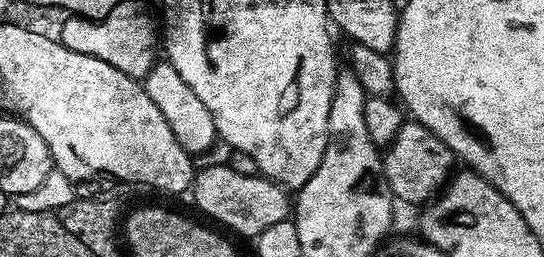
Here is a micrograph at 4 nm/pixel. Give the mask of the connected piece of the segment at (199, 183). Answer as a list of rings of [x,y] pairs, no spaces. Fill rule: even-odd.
[[[229,163],[224,165],[207,164],[206,169],[199,168],[192,182],[192,194],[198,209],[211,217],[211,222],[219,221],[230,229],[235,229],[242,237],[256,239],[272,223],[287,220],[292,213],[292,197],[282,186],[261,175],[240,175],[232,171]]]

